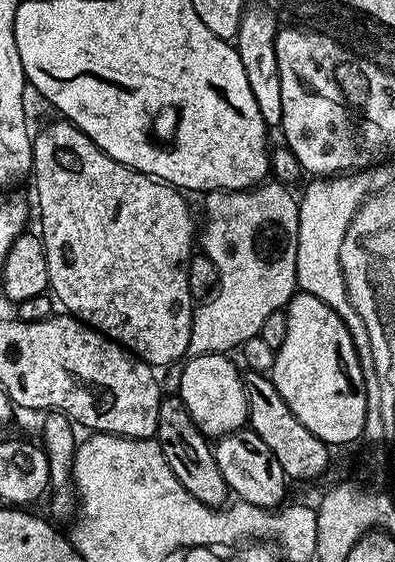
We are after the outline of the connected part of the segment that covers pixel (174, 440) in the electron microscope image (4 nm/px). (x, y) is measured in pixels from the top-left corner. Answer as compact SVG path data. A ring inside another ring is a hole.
M179 394L161 398L158 405L158 425L156 426L156 440L162 445L162 457L166 457L166 465L174 469L174 477L182 481L186 493L190 493L202 505L219 509L229 502L230 492L224 480L224 471L218 469L216 452L208 436L194 425L194 417L186 409L186 405L180 400Z

